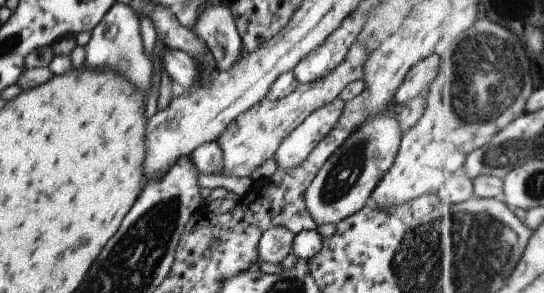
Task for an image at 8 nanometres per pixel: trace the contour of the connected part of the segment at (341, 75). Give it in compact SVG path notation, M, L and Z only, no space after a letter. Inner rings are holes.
M357 40L349 49L343 62L329 75L312 83L299 84L287 97L275 100L261 98L248 111L241 113L215 140L222 152L220 173L224 176L250 177L274 157L279 145L311 114L313 111L332 103L346 85L361 79L366 60L369 57L364 40Z

